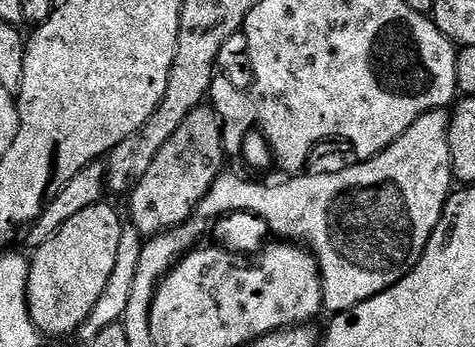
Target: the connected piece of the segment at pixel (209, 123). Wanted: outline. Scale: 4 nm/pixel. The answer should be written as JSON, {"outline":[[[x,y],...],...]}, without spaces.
{"outline":[[[203,103],[188,115],[188,119],[184,119],[184,123],[180,123],[172,139],[160,147],[156,159],[152,159],[152,167],[148,167],[144,179],[140,179],[128,195],[129,224],[136,227],[143,239],[158,237],[193,217],[204,195],[208,195],[212,183],[224,169],[222,157],[225,158],[227,152],[222,129],[224,123],[218,112]]]}

